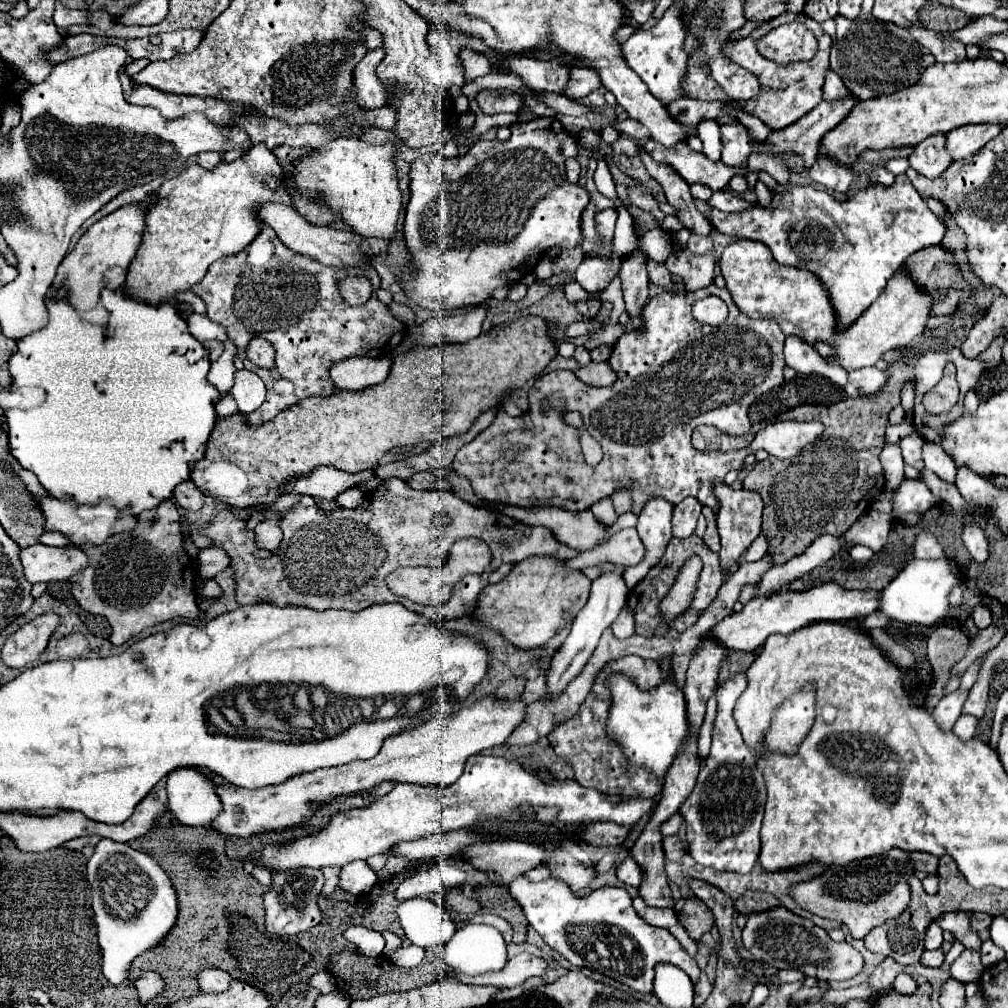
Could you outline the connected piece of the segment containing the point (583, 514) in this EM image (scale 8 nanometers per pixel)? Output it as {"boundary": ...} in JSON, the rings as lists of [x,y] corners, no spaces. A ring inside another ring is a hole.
{"boundary":[[[496,503],[496,509],[526,525],[548,527],[562,545],[576,551],[592,549],[606,535],[606,527],[594,519],[590,509],[570,513],[558,507],[510,507],[506,503]]]}

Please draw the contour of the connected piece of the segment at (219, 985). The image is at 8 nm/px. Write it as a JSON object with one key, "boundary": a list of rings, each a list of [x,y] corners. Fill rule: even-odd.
{"boundary":[[[206,967],[196,973],[196,981],[200,991],[204,993],[222,993],[228,989],[232,977],[226,971],[220,971],[216,967]]]}

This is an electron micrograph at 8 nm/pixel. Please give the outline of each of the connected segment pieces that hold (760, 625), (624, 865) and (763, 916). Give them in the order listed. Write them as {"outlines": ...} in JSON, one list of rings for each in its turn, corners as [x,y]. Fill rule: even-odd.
{"outlines":[[[[826,583],[802,593],[780,591],[768,597],[754,597],[752,601],[746,603],[746,607],[740,613],[730,613],[728,617],[724,617],[702,639],[714,639],[720,645],[728,649],[736,649],[736,651],[754,651],[762,647],[766,637],[772,633],[788,635],[800,627],[806,627],[818,621],[846,621],[858,615],[866,617],[874,613],[878,607],[880,607],[880,591],[874,591],[874,589],[848,591],[836,583]]],[[[630,857],[622,859],[622,861],[616,865],[616,877],[618,877],[620,881],[624,881],[626,885],[638,887],[638,885],[640,885],[640,879],[642,879],[640,873],[642,873],[640,867],[634,865],[634,861],[630,861]]],[[[786,907],[748,915],[746,927],[742,929],[742,945],[756,959],[774,965],[776,969],[800,969],[818,981],[846,981],[856,977],[864,967],[864,957],[850,943],[832,941],[822,927],[788,911]]]]}

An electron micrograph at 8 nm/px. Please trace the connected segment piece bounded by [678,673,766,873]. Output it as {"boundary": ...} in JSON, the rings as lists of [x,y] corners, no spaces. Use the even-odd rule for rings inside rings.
{"boundary":[[[736,673],[722,687],[718,687],[718,693],[716,693],[718,711],[716,711],[714,729],[712,729],[712,749],[698,773],[692,793],[682,803],[682,809],[678,809],[678,813],[684,817],[684,823],[686,823],[686,841],[688,841],[688,851],[692,859],[704,867],[710,867],[716,871],[732,871],[732,873],[750,873],[752,867],[756,865],[758,853],[760,853],[760,827],[762,827],[764,805],[766,805],[764,775],[756,767],[760,753],[746,747],[732,717],[734,703],[744,689],[746,689],[746,675],[742,673]]]}

